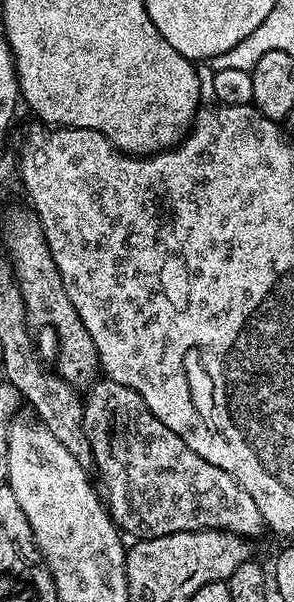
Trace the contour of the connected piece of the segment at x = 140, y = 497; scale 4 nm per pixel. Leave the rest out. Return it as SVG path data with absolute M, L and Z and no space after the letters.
M105 377L99 378L85 392L82 420L84 433L92 445L93 470L98 471L97 482L100 487L102 482L105 506L115 524L127 536L130 534L138 539L155 539L172 533L217 529L251 537L250 535L258 535L264 531L256 501L252 501L252 497L248 497L248 493L244 493L242 486L231 475L224 473L224 469L216 469L216 465L204 461L200 453L188 449L179 435L172 433L172 429L168 429L164 421L150 412L140 393L128 389L128 385L120 385Z

